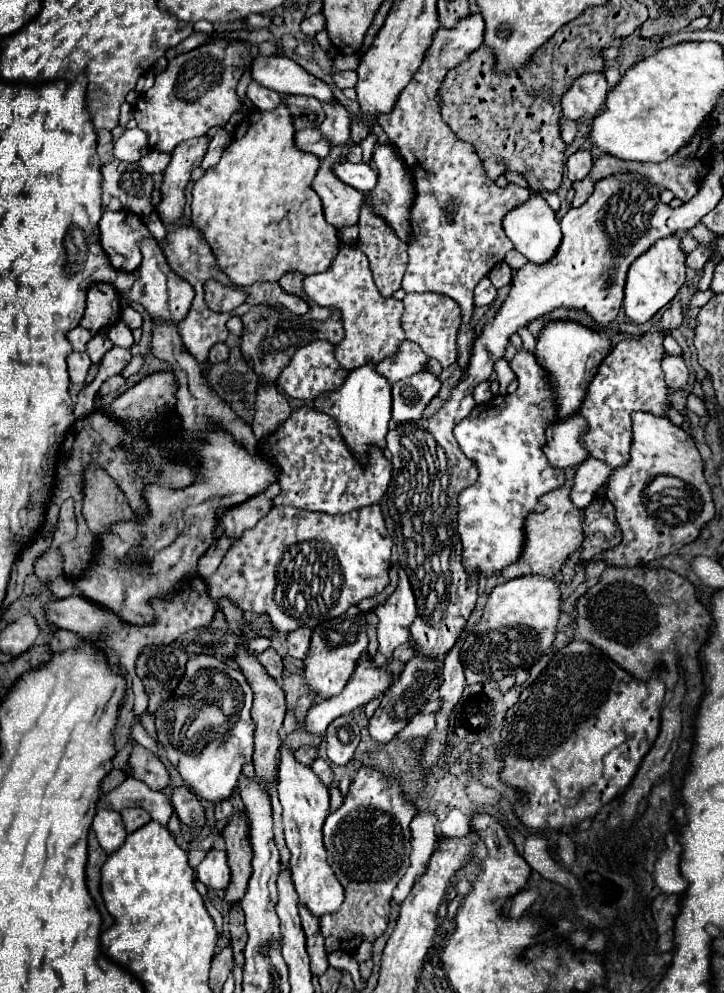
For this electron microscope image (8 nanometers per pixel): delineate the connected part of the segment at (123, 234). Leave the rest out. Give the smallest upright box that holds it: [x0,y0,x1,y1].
[100,212,146,272]

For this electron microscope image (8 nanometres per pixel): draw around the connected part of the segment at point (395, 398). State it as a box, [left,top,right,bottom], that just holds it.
[392,370,440,422]

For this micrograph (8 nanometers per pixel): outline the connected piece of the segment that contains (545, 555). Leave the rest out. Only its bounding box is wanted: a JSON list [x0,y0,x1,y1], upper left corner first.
[500,484,582,582]

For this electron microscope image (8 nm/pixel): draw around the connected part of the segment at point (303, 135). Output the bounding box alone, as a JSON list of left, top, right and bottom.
[294,128,330,160]

